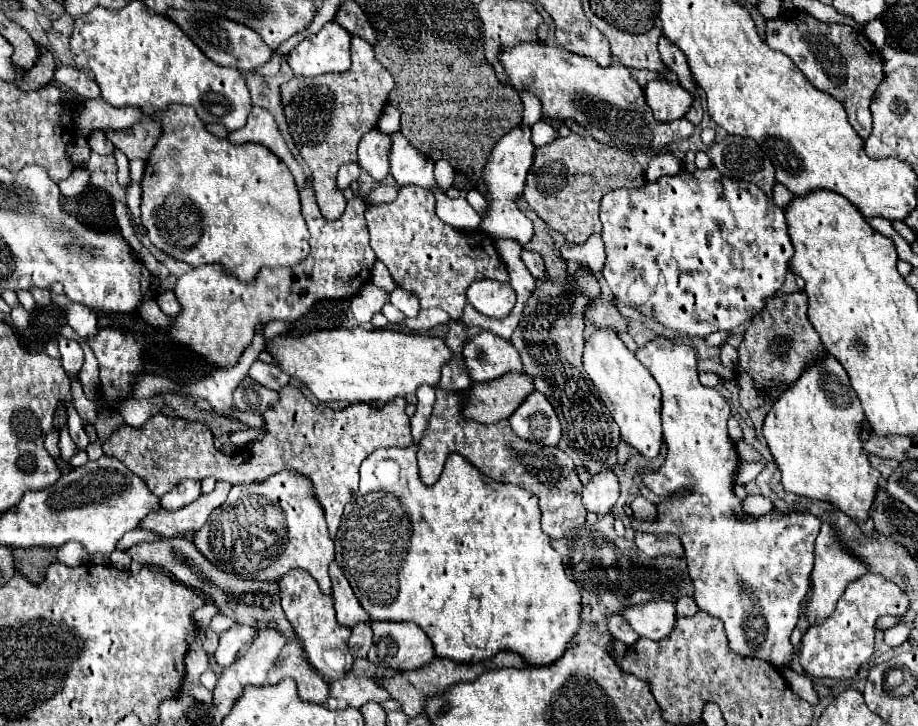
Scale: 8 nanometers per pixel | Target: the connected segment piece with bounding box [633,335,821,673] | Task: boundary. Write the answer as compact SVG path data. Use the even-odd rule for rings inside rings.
M657 335L645 347L637 349L637 359L649 369L653 379L659 383L662 394L661 420L663 439L667 443L667 459L657 473L641 473L647 489L657 493L663 503L657 505L657 521L633 521L635 531L673 533L681 539L685 557L689 563L689 575L695 587L697 605L723 621L729 647L743 657L765 659L777 671L785 671L793 659L793 645L789 641L801 613L801 603L809 591L809 575L813 569L813 545L819 533L821 521L815 515L798 511L771 511L763 517L747 517L741 511L741 499L733 493L733 477L737 473L737 451L735 443L727 433L729 403L717 391L703 387L697 377L697 357L693 347L673 343L671 339ZM691 487L691 495L671 499L681 489Z

